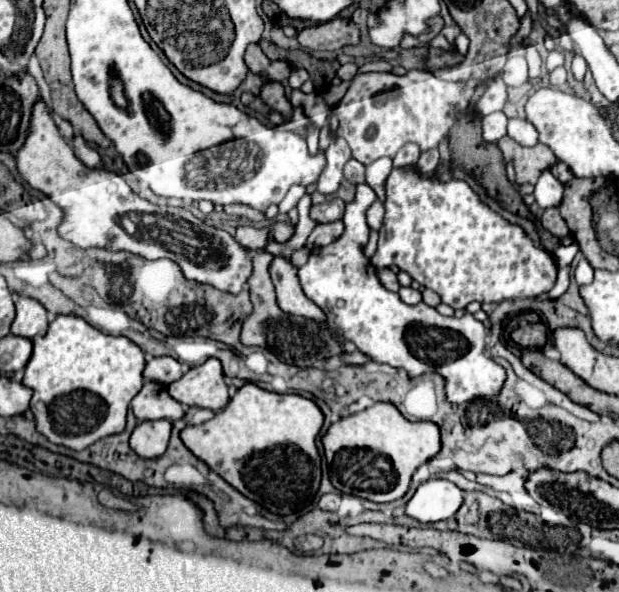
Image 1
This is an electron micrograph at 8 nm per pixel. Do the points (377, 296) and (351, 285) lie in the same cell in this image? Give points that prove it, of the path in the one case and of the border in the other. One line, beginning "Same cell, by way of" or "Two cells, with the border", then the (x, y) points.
Same cell, by way of (364, 294)

